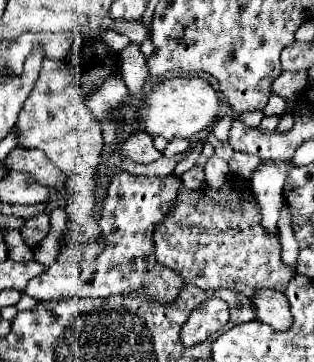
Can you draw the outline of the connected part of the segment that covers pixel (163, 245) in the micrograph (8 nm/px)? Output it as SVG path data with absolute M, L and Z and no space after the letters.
M230 175L220 189L212 189L204 185L194 191L178 189L178 197L170 211L166 213L164 221L154 227L154 245L156 245L156 259L160 265L178 273L186 283L198 285L200 289L230 289L236 293L246 295L248 299L254 297L258 289L286 289L286 281L294 277L294 269L288 267L280 257L280 237L278 233L268 233L262 227L262 213L260 203L256 201L252 187L246 179Z

